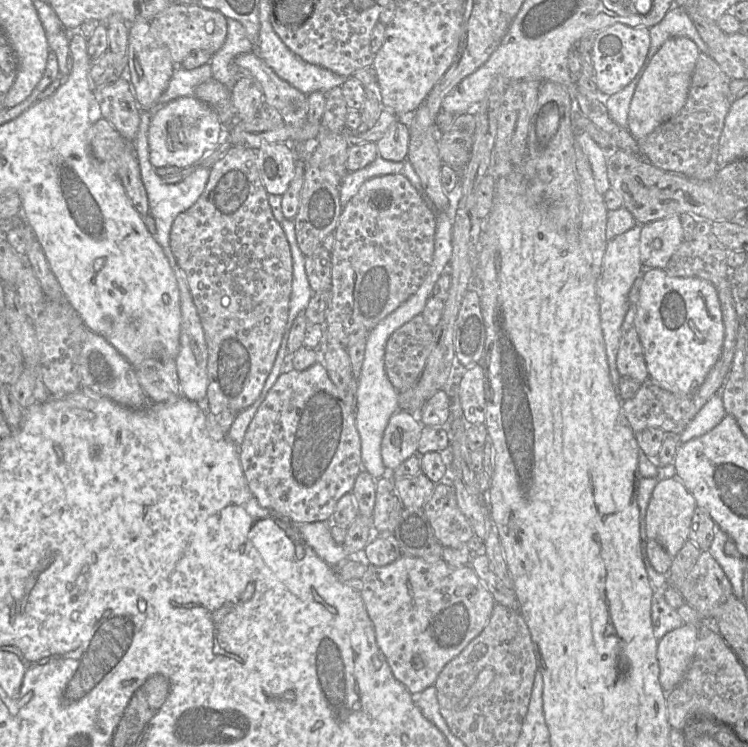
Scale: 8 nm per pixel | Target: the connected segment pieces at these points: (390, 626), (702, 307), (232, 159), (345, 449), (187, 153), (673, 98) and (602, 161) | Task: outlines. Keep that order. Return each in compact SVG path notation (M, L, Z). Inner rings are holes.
M402 555L396 561L385 566L377 567L368 565L367 571L361 582L359 582L359 588L357 587L356 590L361 595L366 611L374 627L377 645L384 655L392 675L413 696L420 694L429 686L434 685L445 665L458 656L465 647L483 631L495 606L493 596L478 578L471 565L454 568L449 566L443 559L439 559L435 562L428 562L421 558Z
M643 268L635 324L649 378L672 393L692 396L717 362L724 344L725 326L716 287L701 278L675 277L669 275L665 269Z
M232 146L221 159L213 164L203 193L189 209L178 214L173 221L170 231L171 250L178 265L185 272L188 287L204 330L208 351L208 384L207 394L203 404L206 408L206 412L211 413L219 413L223 410L231 410L236 413L240 413L257 400L276 360L288 321L289 302L293 279L291 249L281 223L275 219L269 204L269 194L262 184L257 166L256 151L257 150L252 150L245 146Z
M321 360L304 371L281 373L248 426L239 461L261 507L295 524L331 520L337 502L352 491L362 471L350 383L348 390L339 390Z
M195 96L180 97L156 107L148 131L149 160L154 168L188 168L216 150L225 130L219 116Z
M689 38L667 40L651 59L631 100L627 129L638 141L679 113L687 101L691 77L700 55L698 46Z
M576 132L575 140L589 159L596 190L603 195L611 188L607 174L607 152L586 132Z

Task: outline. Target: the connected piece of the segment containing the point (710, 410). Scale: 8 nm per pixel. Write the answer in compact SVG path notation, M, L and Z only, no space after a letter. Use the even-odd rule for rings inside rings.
M721 393L714 394L686 428L677 435L679 444L702 436L718 425L726 416Z

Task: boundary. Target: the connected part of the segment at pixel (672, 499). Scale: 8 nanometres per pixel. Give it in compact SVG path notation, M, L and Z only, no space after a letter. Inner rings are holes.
M675 477L659 479L647 506L645 527L649 540L659 542L674 557L689 539L688 533L697 504L693 495Z

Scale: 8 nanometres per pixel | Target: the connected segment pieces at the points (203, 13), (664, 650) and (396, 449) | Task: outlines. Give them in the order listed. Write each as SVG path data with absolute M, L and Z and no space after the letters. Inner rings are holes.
M173 3L150 21L153 36L159 40L171 54L175 65L180 65L192 51L205 50L214 55L224 44L227 37L227 18L219 11Z
M684 623L659 640L659 682L665 692L670 692L682 681L694 657L699 636L700 627Z
M399 409L391 416L381 441L381 457L388 472L417 454L422 429L416 413Z

